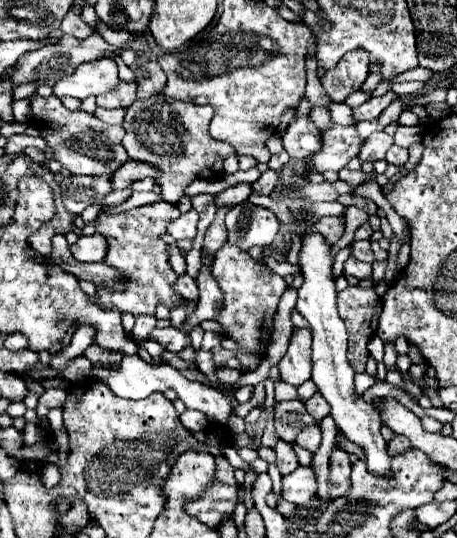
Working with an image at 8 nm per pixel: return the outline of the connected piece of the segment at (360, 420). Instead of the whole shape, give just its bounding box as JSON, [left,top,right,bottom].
[296,232,392,476]

